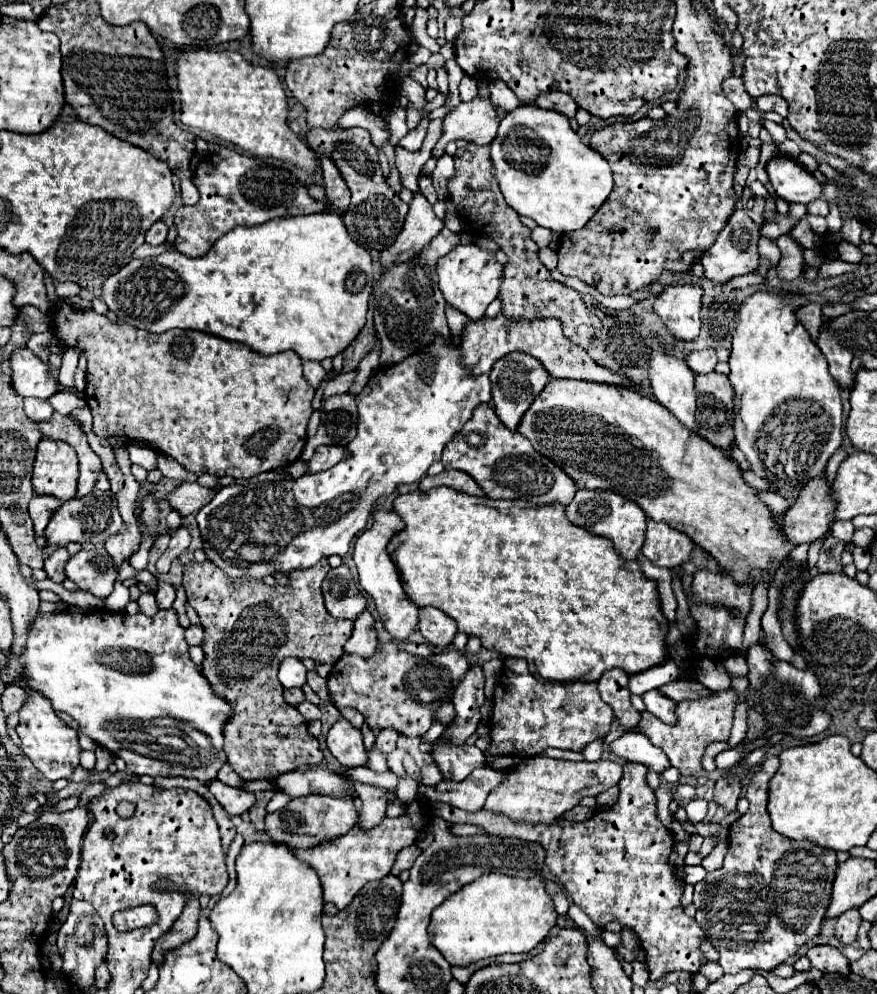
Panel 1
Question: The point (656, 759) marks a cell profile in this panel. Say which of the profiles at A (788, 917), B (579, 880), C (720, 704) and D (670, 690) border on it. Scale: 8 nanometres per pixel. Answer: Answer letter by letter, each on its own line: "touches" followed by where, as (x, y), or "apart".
A: apart
B: touches (638, 763)
C: touches (655, 745)
D: apart

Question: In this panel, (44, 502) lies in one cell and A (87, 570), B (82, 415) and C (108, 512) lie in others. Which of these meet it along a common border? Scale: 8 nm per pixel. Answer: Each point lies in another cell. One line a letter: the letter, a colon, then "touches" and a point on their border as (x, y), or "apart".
A: apart
B: apart
C: touches (51, 517)

